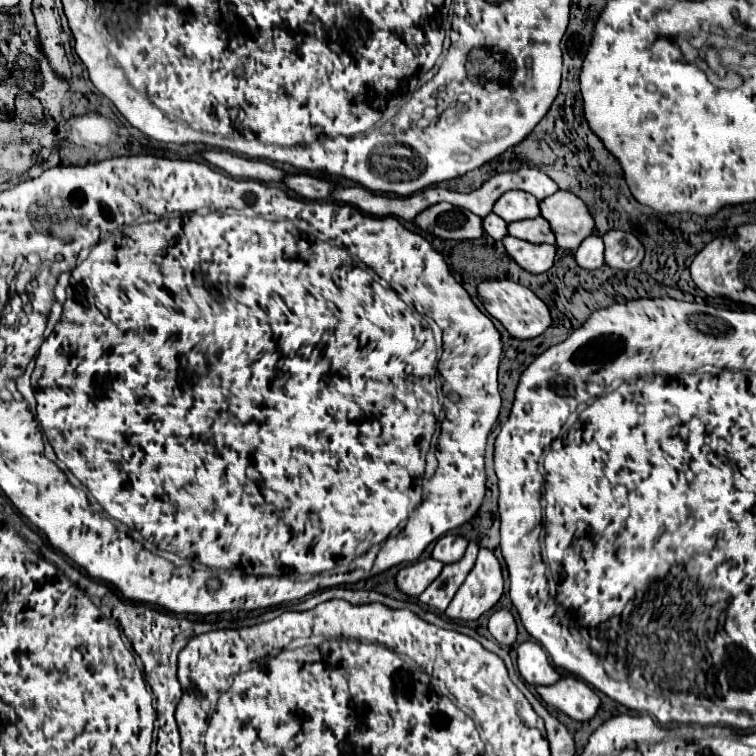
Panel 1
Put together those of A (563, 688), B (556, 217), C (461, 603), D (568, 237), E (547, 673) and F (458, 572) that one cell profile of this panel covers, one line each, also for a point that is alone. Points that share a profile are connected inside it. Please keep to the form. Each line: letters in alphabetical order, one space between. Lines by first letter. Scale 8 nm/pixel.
A
B D
C
E
F

